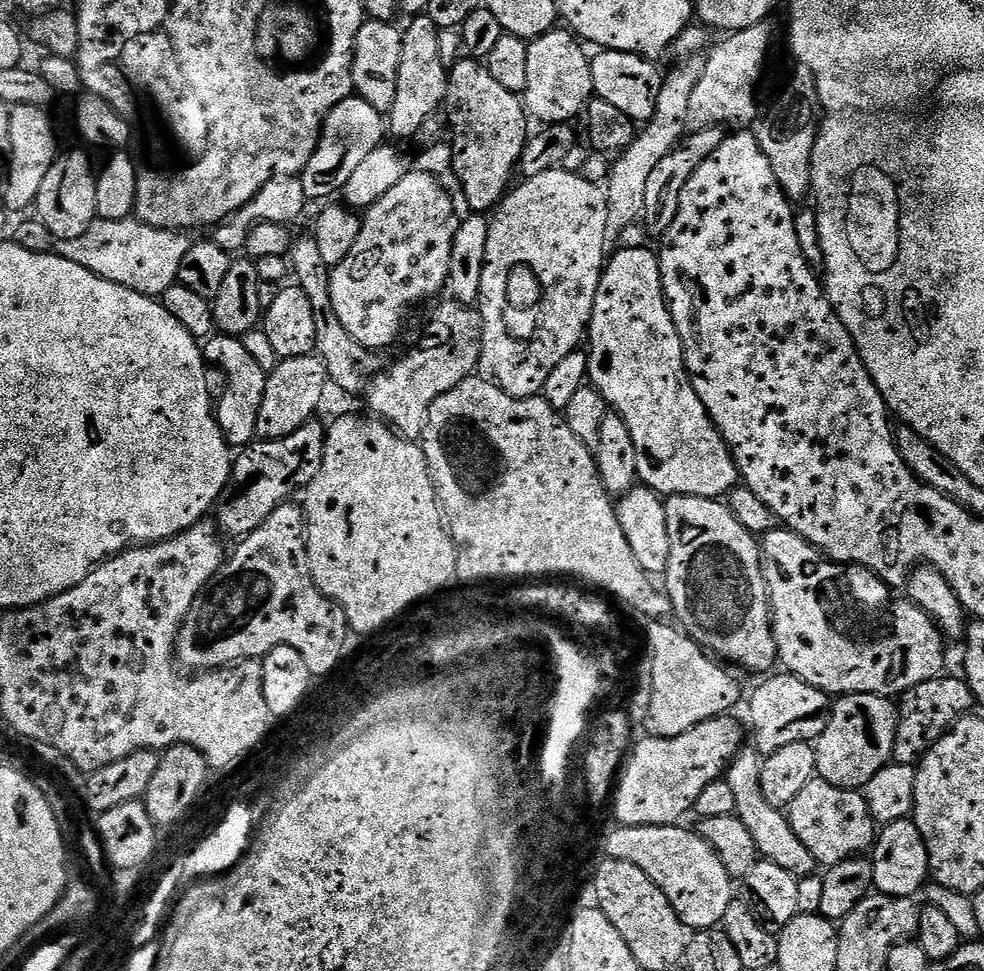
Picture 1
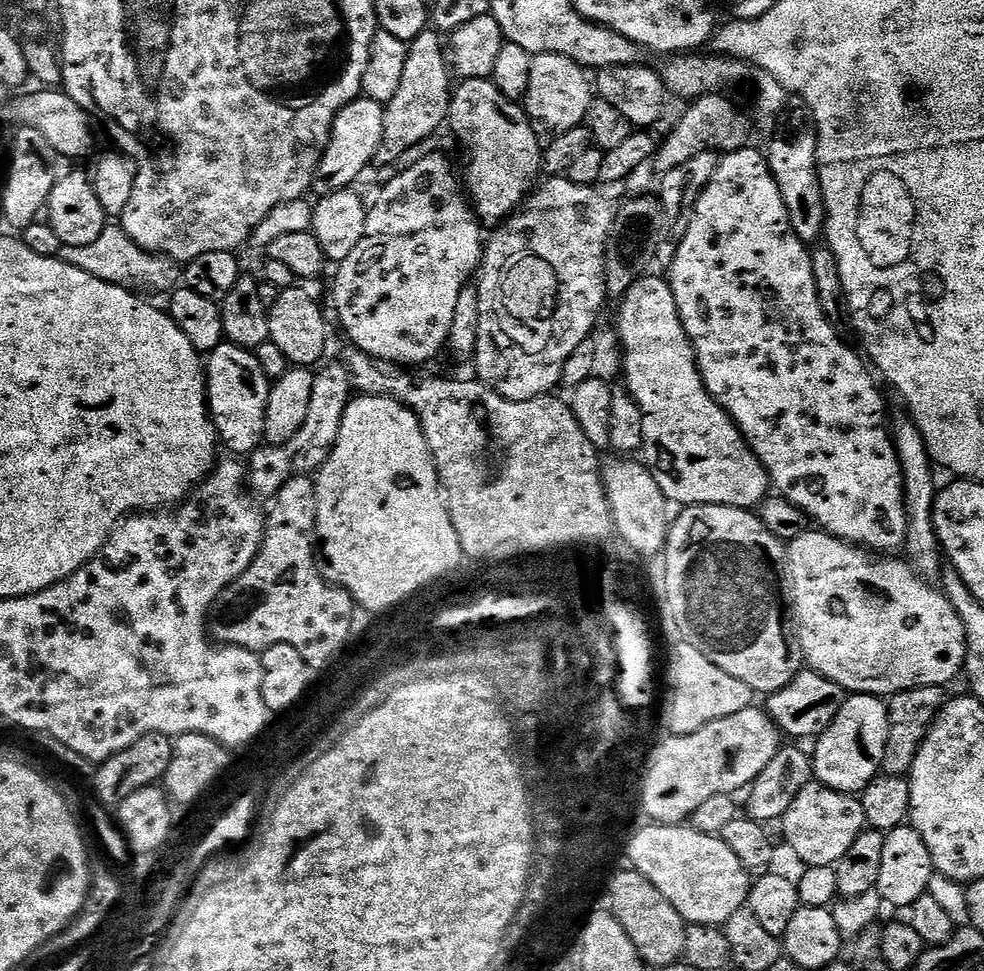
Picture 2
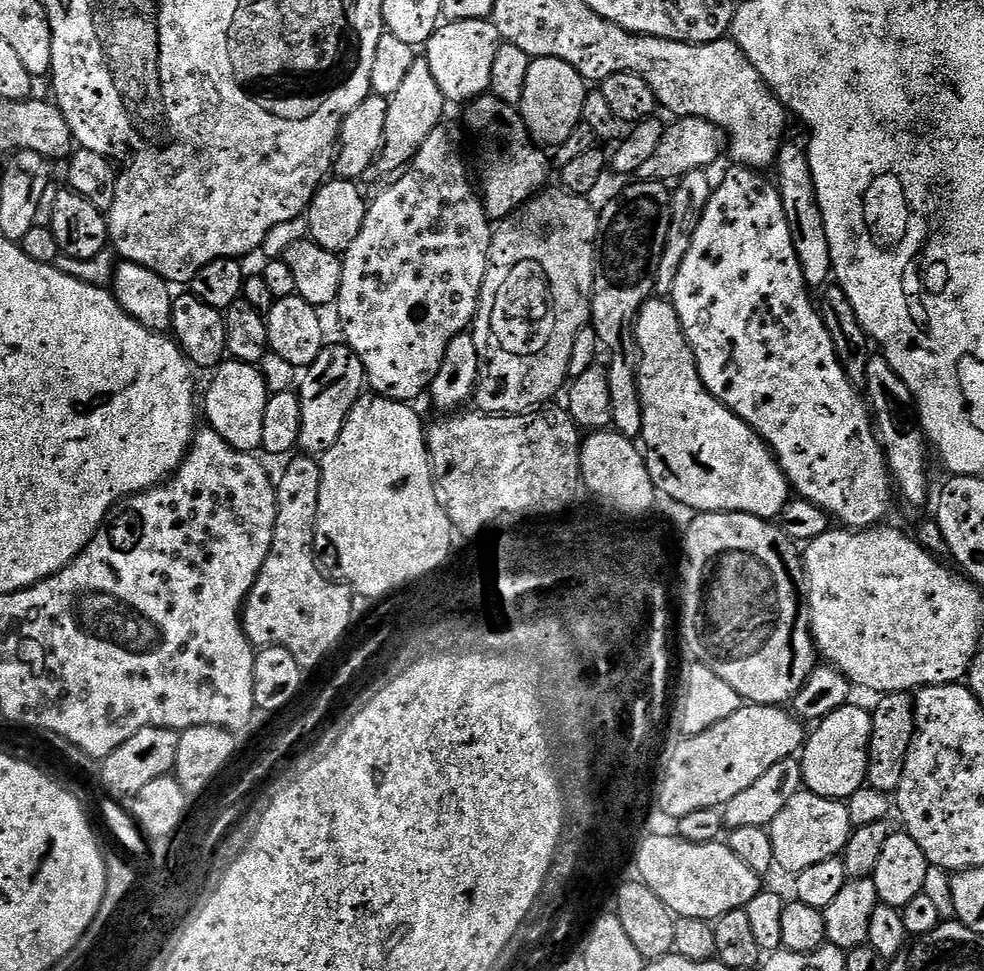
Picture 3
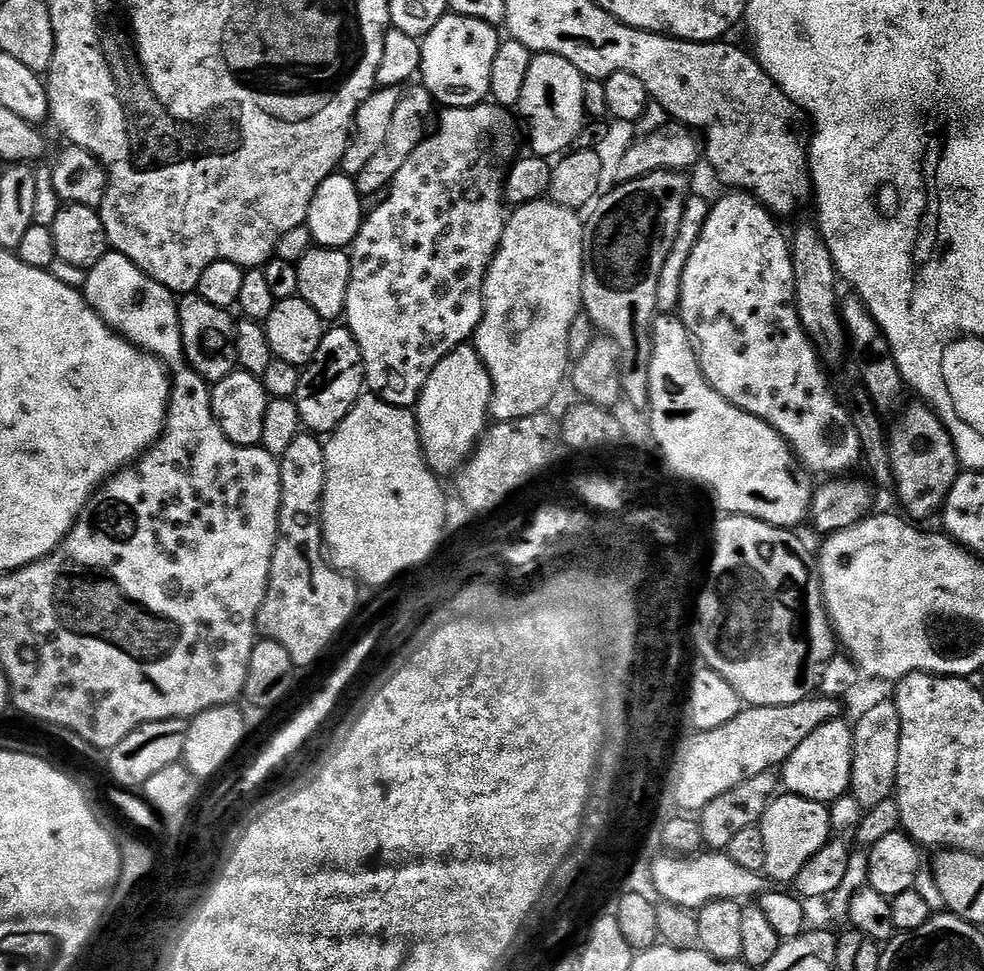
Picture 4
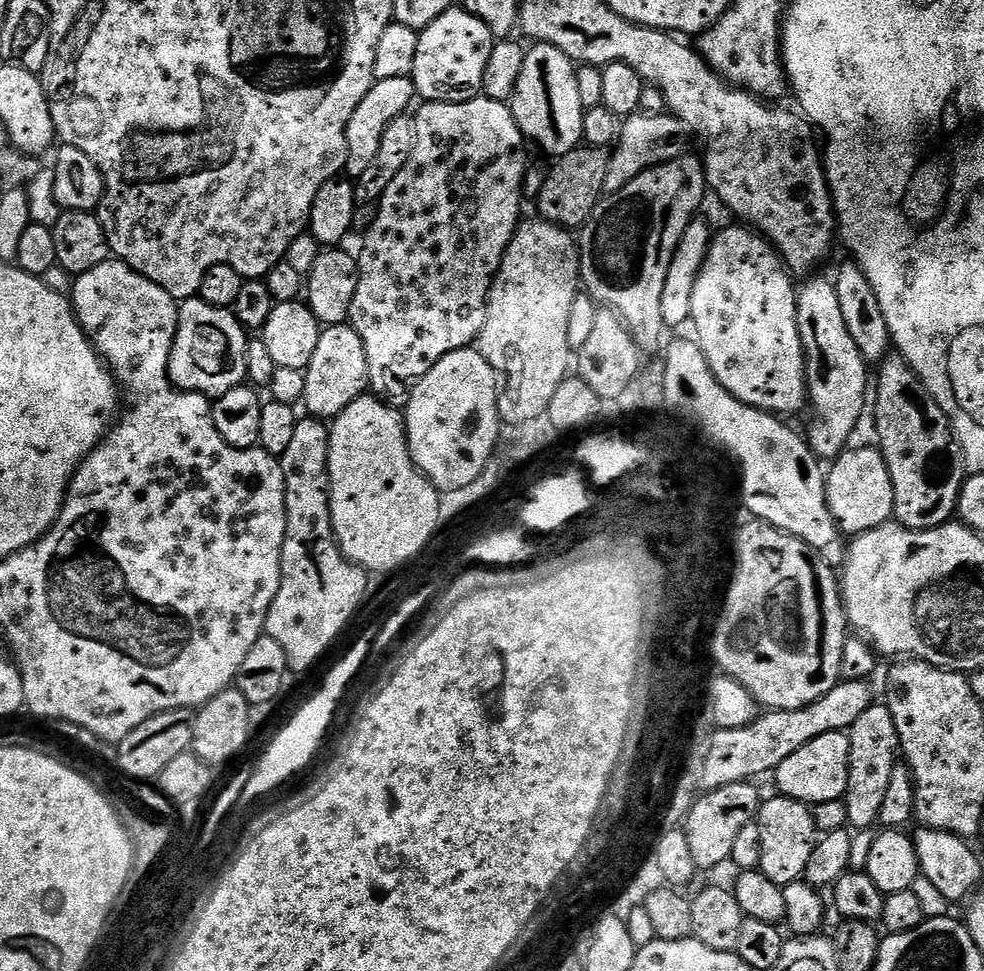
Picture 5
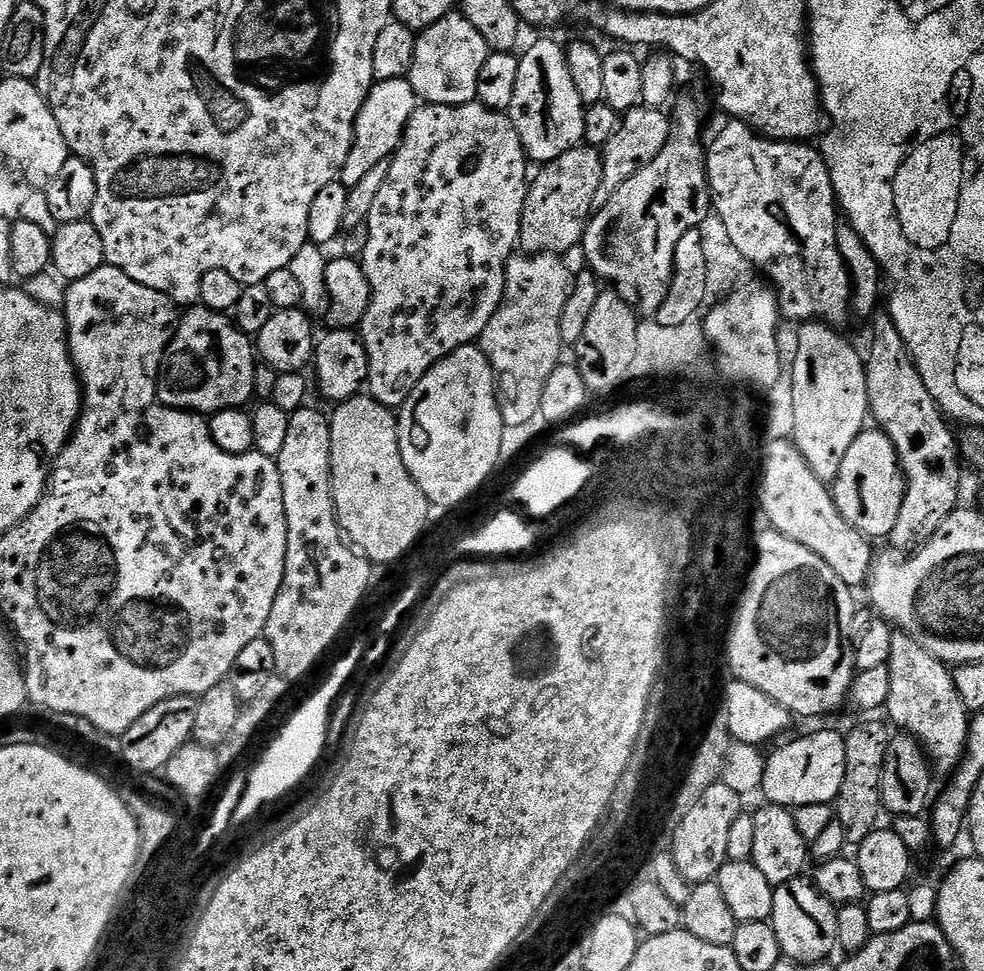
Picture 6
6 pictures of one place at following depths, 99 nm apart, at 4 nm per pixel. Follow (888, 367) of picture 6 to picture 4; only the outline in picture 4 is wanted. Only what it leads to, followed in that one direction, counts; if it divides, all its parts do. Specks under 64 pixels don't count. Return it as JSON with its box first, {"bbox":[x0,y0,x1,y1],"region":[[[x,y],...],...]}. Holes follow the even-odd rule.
{"bbox":[888,404,962,521],"region":[[[917,404],[908,409],[900,424],[888,434],[888,450],[902,509],[913,521],[930,517],[943,507],[962,471],[950,434],[931,407]]]}

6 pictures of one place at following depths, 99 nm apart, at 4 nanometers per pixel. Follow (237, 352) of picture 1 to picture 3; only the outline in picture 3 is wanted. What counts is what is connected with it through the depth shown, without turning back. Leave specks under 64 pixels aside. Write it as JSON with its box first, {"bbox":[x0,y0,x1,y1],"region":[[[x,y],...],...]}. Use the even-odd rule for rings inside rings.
{"bbox":[202,359,270,453],"region":[[[225,359],[211,373],[208,393],[202,396],[202,416],[207,427],[215,430],[234,450],[259,453],[262,449],[262,425],[266,415],[266,402],[270,395],[259,367],[241,360]]]}

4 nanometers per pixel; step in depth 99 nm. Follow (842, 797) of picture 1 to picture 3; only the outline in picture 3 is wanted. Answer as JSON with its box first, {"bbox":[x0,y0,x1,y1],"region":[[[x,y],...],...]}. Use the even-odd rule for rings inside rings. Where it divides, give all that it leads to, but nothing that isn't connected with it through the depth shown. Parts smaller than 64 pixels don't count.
{"bbox":[767,790,854,874],"region":[[[807,790],[796,792],[794,798],[782,806],[778,818],[774,818],[767,830],[770,842],[774,842],[776,868],[785,868],[789,874],[806,870],[817,862],[824,862],[826,858],[840,856],[854,831],[845,801],[822,798]]]}

